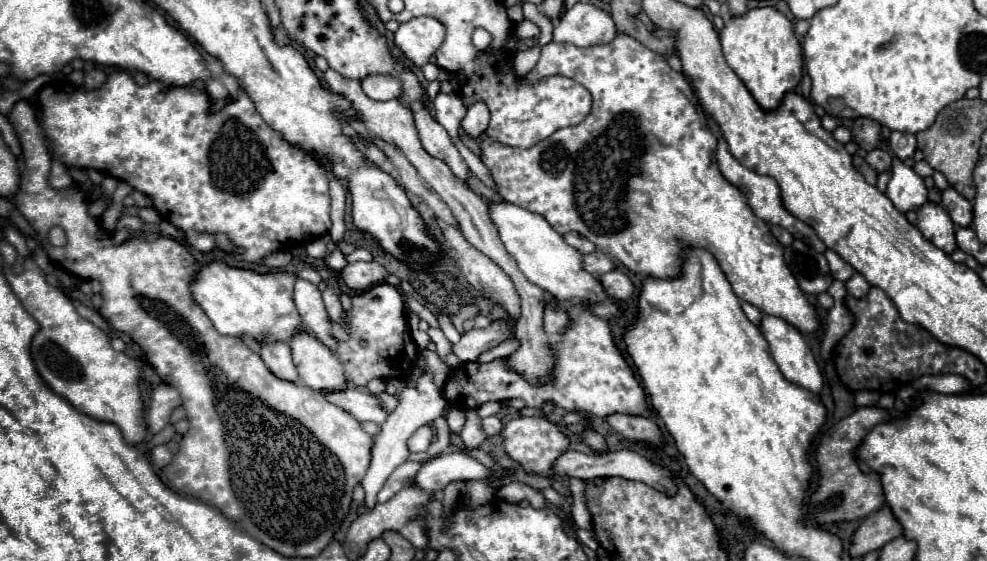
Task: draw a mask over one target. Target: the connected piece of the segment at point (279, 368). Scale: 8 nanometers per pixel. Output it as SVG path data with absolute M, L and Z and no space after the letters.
M266 342L266 344L262 344L260 356L274 376L288 380L288 382L298 382L298 372L296 372L296 366L292 362L290 346L286 342Z

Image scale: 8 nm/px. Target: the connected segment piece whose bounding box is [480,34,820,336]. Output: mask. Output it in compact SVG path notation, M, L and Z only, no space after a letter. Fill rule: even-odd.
M618 34L614 42L590 48L558 42L542 46L540 62L526 74L526 80L538 82L554 74L568 76L582 84L592 94L592 112L578 126L560 128L528 150L506 148L486 134L480 136L482 162L496 180L496 192L506 202L540 214L560 234L582 234L596 244L600 252L614 256L616 262L624 264L628 270L652 278L680 278L684 262L682 250L704 248L716 258L720 270L742 302L756 306L762 314L786 320L802 334L818 334L820 322L816 308L808 302L796 278L792 278L792 272L784 262L782 244L772 236L768 224L754 216L744 194L720 174L716 162L718 140L692 98L692 86L686 96L686 80L680 72L674 72L660 54L654 54L638 40ZM604 132L606 142L594 142Z

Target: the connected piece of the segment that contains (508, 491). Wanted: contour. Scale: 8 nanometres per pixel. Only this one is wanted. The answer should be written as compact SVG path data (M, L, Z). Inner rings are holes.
M516 480L499 488L497 494L501 499L510 503L519 503L527 500L534 508L542 508L546 504L546 500L544 500L540 490L536 490L532 486L526 486L522 482L516 482Z

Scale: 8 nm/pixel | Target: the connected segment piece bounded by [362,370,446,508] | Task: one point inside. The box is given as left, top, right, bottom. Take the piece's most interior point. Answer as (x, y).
(421, 404)

